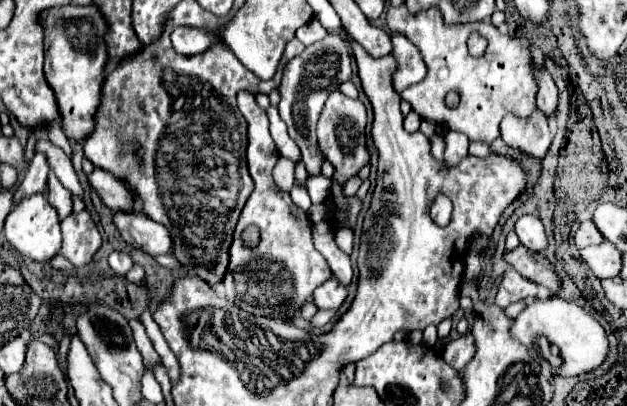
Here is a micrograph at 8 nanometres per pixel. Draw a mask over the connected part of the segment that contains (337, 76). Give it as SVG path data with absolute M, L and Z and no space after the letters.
M328 34L322 42L316 42L312 46L308 46L298 58L292 58L286 68L284 68L284 76L282 76L282 84L280 84L280 116L288 126L288 134L290 138L298 144L300 152L302 152L302 160L306 164L308 174L318 176L320 174L320 164L322 164L322 154L318 150L316 144L316 122L320 116L320 110L326 102L326 98L330 96L332 88L338 90L338 86L342 82L346 82L352 74L352 66L350 66L350 52L348 52L348 44L344 42L342 36L336 34Z

